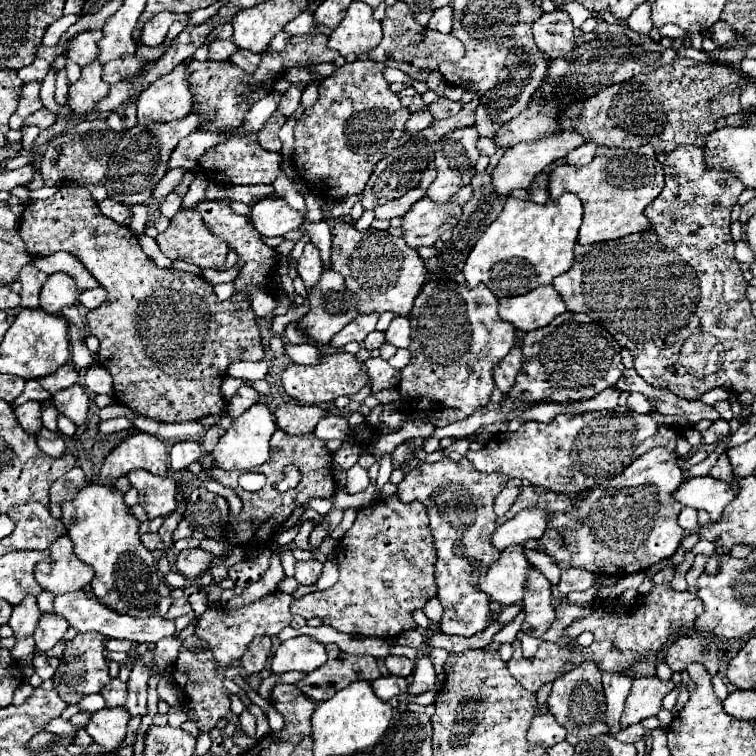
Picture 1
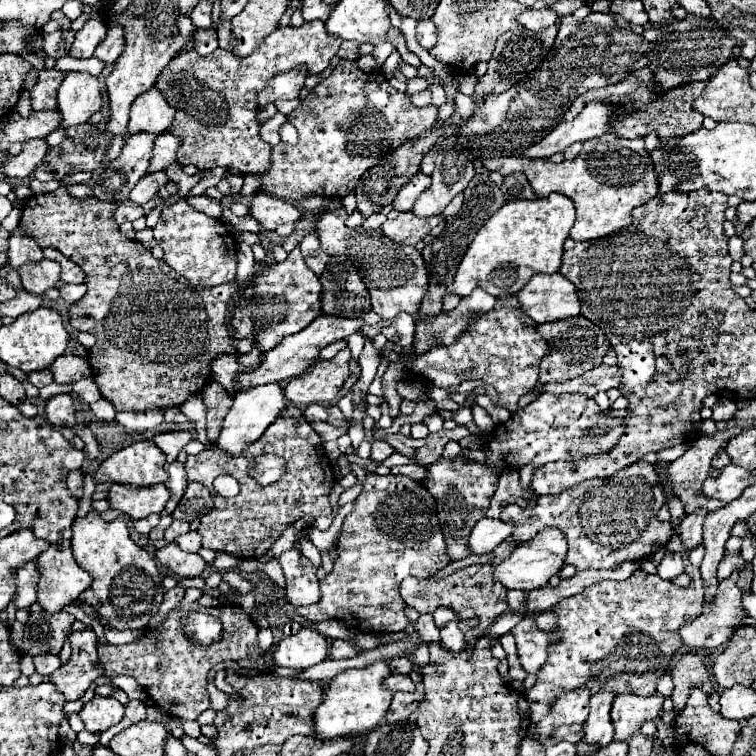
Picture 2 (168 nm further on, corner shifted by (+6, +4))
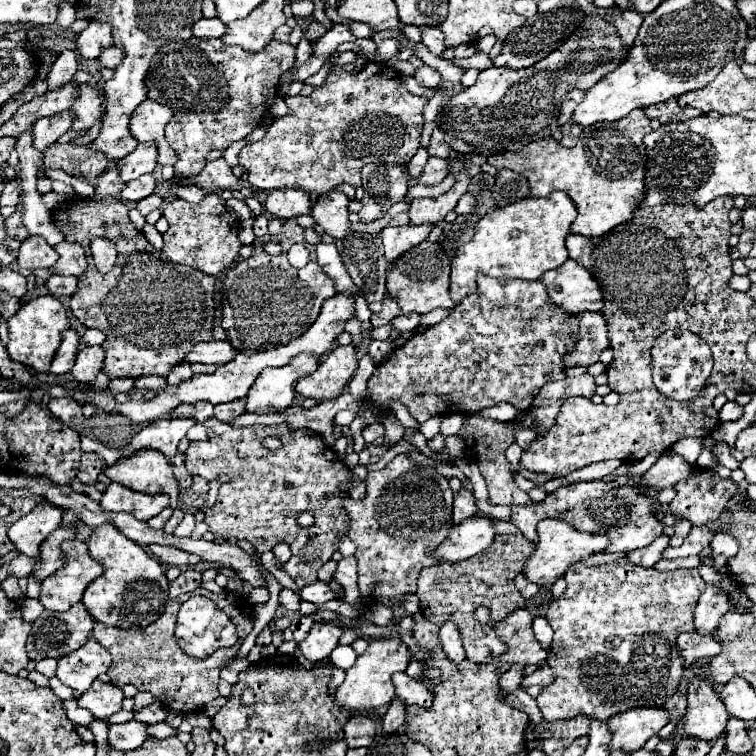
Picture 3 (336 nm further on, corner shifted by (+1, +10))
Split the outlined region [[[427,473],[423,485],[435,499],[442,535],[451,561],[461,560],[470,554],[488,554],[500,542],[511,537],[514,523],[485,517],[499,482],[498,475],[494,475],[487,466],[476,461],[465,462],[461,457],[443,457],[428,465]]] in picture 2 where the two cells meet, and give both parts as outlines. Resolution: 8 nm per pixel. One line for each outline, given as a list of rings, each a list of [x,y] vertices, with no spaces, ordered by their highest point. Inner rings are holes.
[[[461,457],[454,459],[440,458],[427,467],[427,479],[423,485],[431,497],[434,497],[442,535],[447,545],[447,553],[451,561],[461,560],[471,554],[467,545],[470,533],[485,514],[496,492],[499,477],[487,466],[479,462],[465,462]]]
[[[481,518],[476,522],[467,545],[471,554],[480,556],[493,552],[494,548],[513,534],[514,523],[499,519]]]

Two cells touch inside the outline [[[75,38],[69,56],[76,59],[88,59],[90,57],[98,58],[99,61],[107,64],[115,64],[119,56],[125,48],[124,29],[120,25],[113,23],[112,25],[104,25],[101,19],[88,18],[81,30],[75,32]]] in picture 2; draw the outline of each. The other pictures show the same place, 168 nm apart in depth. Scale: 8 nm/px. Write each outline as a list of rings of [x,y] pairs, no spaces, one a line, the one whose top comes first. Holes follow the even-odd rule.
[[[88,18],[81,30],[75,32],[75,38],[69,56],[76,59],[93,57],[97,46],[106,39],[107,25],[101,19]]]
[[[113,23],[107,27],[107,36],[94,51],[93,57],[107,64],[115,64],[125,48],[124,29]]]

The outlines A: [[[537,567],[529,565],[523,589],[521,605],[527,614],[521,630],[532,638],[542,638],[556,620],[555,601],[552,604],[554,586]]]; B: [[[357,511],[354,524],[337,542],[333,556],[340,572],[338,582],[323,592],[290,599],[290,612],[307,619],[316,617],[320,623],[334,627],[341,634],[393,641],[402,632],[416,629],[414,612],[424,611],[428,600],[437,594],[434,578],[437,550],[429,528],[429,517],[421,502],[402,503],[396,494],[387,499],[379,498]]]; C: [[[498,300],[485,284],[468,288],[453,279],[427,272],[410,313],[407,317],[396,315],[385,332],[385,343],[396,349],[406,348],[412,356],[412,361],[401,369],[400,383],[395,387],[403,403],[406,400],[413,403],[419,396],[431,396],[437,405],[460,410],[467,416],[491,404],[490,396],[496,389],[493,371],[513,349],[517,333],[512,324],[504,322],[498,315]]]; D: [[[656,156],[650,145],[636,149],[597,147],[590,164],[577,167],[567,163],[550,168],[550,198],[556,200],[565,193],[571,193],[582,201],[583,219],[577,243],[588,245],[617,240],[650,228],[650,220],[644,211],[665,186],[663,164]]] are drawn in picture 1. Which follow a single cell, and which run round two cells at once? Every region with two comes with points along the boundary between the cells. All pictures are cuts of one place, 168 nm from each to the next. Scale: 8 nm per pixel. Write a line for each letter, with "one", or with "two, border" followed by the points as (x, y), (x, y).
A: one
B: one
C: two, border (407, 317), (410, 323), (410, 343), (408, 348)
D: one

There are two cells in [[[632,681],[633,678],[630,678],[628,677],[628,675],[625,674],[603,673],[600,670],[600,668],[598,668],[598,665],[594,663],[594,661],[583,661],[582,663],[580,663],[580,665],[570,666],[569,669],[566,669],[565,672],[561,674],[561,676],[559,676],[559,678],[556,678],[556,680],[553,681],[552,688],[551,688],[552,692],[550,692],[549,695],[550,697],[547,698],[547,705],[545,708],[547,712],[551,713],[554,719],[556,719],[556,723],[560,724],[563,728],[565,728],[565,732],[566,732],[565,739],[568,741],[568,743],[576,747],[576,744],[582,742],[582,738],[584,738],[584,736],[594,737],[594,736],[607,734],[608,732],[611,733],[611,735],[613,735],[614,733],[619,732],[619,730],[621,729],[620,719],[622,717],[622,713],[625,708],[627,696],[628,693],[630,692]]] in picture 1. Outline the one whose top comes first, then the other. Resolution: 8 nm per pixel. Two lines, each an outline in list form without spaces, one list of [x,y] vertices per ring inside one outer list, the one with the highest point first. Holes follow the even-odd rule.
[[[583,661],[580,665],[570,666],[553,681],[545,708],[556,719],[556,723],[565,728],[565,739],[574,747],[582,742],[584,736],[594,737],[608,733],[602,673],[594,661]]]
[[[602,673],[601,681],[605,695],[605,721],[608,732],[613,735],[621,729],[620,719],[633,678],[621,673]]]

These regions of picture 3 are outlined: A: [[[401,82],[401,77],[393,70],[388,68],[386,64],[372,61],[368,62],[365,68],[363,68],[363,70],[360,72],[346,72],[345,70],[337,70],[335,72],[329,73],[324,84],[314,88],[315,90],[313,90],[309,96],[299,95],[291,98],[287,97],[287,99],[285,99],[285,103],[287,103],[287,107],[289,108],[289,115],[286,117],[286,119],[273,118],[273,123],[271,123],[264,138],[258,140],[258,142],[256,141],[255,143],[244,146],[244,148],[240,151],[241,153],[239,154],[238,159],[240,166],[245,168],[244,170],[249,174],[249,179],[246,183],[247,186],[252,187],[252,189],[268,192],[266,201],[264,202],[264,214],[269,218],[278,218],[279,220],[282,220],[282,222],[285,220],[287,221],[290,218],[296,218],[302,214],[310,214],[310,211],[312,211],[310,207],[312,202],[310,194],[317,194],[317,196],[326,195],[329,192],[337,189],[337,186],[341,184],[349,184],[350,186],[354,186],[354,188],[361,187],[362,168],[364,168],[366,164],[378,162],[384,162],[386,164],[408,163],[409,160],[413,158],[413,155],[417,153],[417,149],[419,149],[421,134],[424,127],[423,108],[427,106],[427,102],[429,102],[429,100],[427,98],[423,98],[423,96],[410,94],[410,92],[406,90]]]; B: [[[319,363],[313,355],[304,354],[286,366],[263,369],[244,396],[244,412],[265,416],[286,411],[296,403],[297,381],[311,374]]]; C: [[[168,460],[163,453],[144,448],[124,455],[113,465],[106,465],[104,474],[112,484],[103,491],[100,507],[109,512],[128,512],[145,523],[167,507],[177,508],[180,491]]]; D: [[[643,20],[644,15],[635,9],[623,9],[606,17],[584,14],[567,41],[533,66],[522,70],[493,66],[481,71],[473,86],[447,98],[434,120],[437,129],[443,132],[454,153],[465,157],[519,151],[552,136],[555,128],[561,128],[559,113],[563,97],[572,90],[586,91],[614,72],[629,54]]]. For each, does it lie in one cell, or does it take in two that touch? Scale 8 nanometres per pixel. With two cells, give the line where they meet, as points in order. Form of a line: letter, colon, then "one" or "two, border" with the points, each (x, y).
A: two, border (268, 192), (273, 189), (293, 187), (309, 195)
B: one
C: two, border (112, 483), (114, 481), (144, 493), (163, 492), (169, 497), (170, 506)
D: two, border (605, 19), (614, 26), (616, 34), (622, 40), (622, 43), (629, 48)

